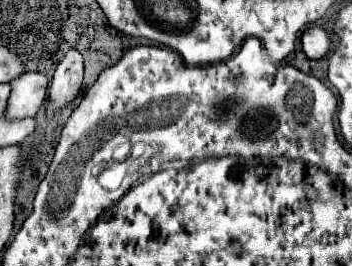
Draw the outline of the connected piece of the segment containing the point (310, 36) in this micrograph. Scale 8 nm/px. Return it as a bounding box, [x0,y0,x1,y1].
[301,26,331,60]

